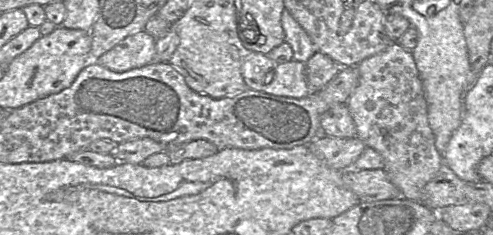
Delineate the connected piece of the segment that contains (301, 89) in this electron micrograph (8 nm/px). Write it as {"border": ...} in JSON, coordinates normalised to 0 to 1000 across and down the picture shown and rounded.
{"border":[[[590,255],[564,272],[556,298],[554,340],[525,387],[590,417],[615,417],[623,409],[625,366],[619,268]]]}

